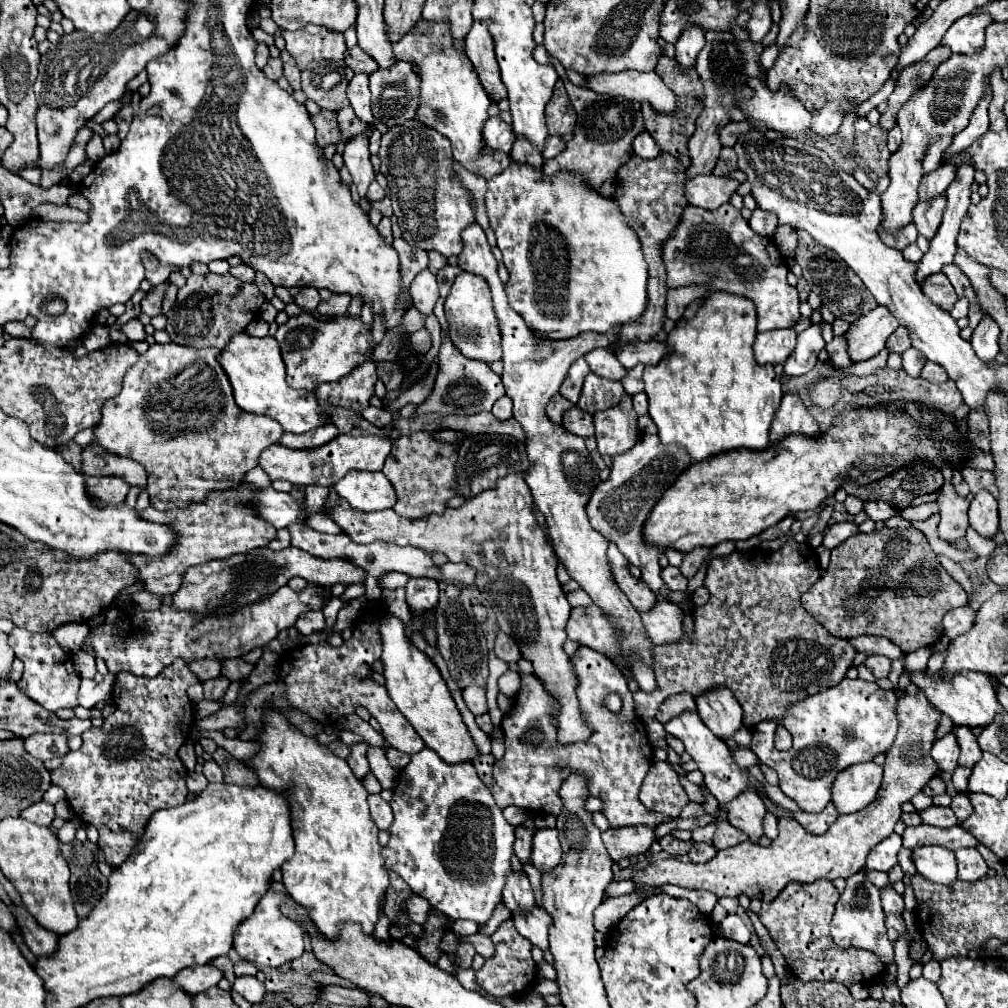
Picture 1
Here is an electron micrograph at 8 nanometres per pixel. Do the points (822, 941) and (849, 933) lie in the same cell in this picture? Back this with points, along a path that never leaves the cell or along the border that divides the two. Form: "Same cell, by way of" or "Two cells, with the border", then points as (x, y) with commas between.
Two cells, with the border (839, 894), (831, 922), (831, 934), (834, 943), (843, 948), (857, 947), (869, 949), (887, 966)

